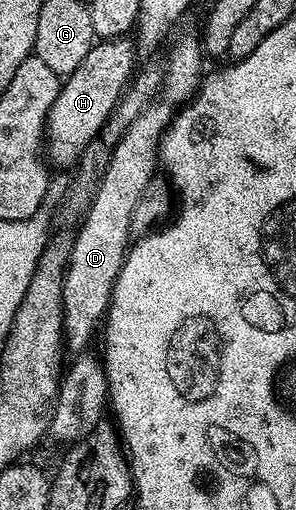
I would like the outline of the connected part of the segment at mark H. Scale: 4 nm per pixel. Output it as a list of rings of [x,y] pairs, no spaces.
[[[130,36],[96,40],[95,46],[81,59],[77,71],[66,74],[59,94],[47,116],[47,157],[52,166],[67,169],[76,164],[87,146],[102,134],[103,125],[123,96],[137,64],[137,46]]]

